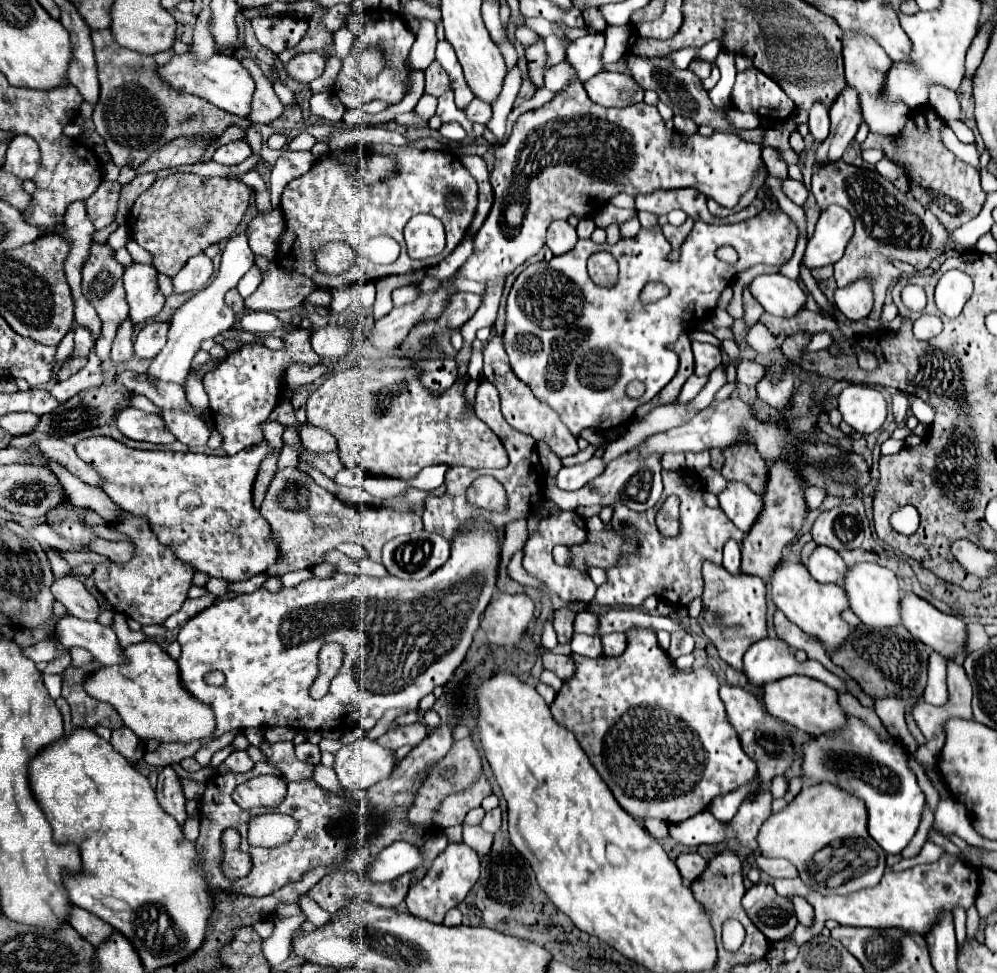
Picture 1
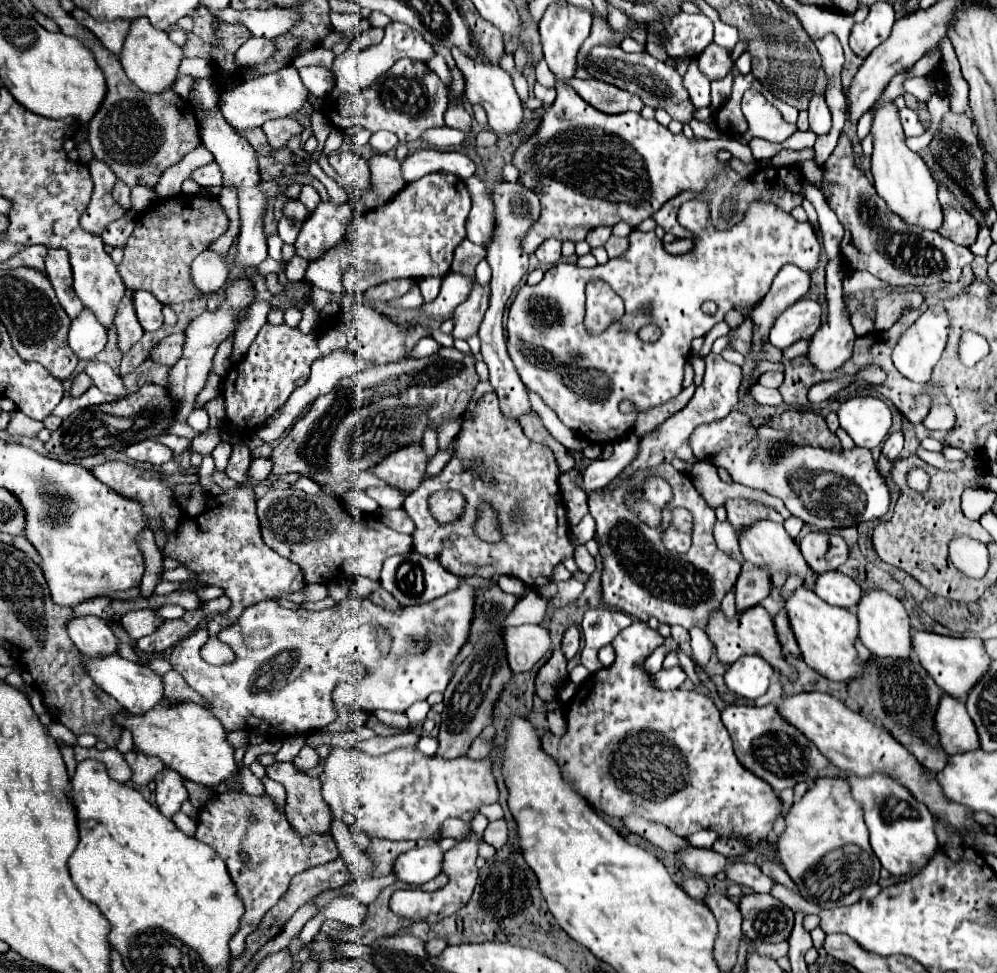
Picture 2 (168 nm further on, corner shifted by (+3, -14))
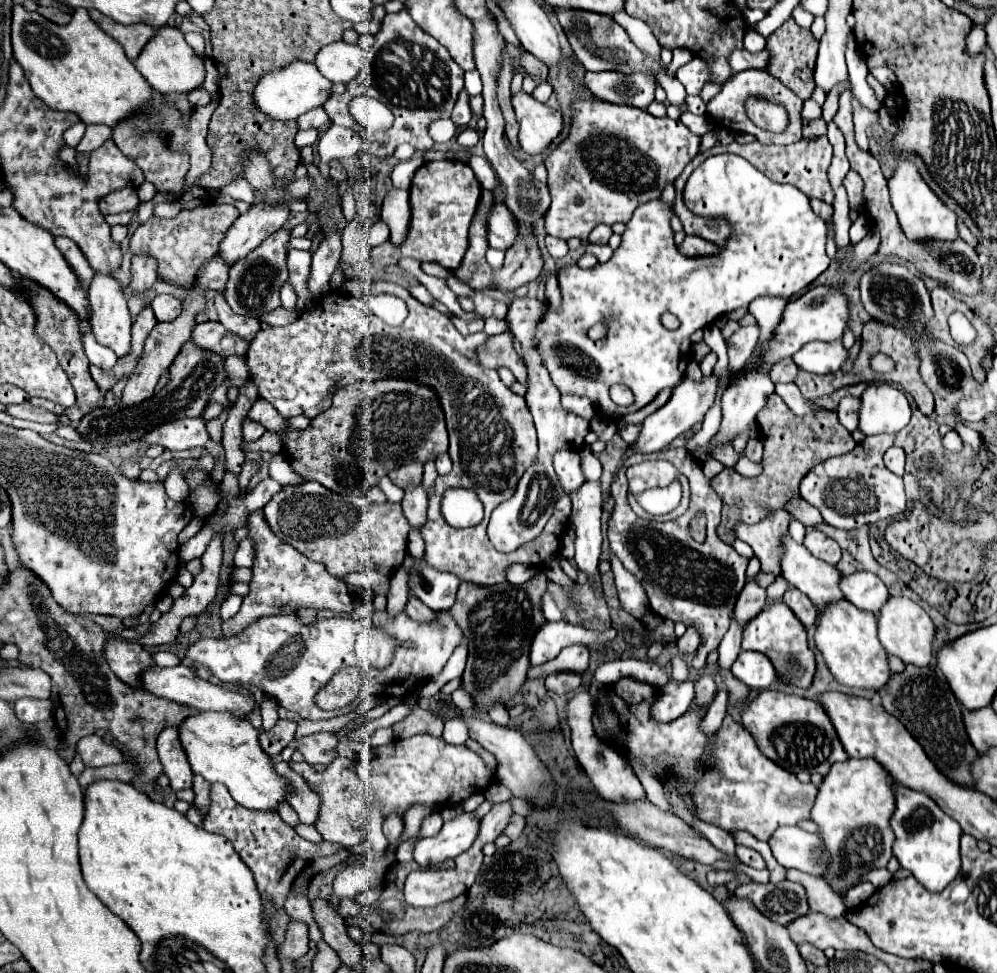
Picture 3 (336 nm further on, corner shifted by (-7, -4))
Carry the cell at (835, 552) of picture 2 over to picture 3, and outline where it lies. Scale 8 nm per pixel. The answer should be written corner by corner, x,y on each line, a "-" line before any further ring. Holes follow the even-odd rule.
810,528
806,532
806,538
804,538
804,546
816,554
816,558
822,558
824,562
836,566
842,558
842,548
838,546
836,540
832,540
830,536
826,536
822,530
818,528

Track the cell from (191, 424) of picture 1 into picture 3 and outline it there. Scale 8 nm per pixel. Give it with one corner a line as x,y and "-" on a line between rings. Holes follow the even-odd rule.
278,230
270,234
256,250
252,250
246,258
230,266
230,280
224,290
224,296
236,314
258,318
260,314
276,310
280,306
280,288
288,278
288,270
286,270
288,236
290,230

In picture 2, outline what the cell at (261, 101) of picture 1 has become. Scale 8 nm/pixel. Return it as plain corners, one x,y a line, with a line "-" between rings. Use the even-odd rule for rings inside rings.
282,118
282,120
270,120
270,122
266,122
262,126
262,130
268,136
268,142
270,142
272,148
282,148
282,146
288,144
288,140
292,136
302,134
304,126
298,120
294,120
294,118

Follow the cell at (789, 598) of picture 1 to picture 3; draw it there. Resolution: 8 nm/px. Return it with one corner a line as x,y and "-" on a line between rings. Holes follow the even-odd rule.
836,600
820,608
814,634
816,648
824,656
832,676
844,686
878,690
888,682
890,668
886,662
886,650
876,636
876,616
872,612
856,610
848,600

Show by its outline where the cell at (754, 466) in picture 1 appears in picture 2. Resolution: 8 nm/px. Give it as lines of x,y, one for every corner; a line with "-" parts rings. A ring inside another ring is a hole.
736,498
736,500
728,500
724,504
726,512
728,512
728,522
732,524
734,532
738,534
738,528
742,528
742,524
748,524
748,520
774,520
774,522
784,522
784,518
772,510
772,508
766,508
764,504
758,504
758,502
750,502
750,500
744,500
744,498

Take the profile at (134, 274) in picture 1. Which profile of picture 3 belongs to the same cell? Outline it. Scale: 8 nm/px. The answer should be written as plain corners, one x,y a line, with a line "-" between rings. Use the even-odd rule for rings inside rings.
154,296
154,300
150,302
154,314
156,314
156,320
158,322
168,322
168,320
174,320
176,316
180,316
182,312
182,304
180,300
176,300
174,296

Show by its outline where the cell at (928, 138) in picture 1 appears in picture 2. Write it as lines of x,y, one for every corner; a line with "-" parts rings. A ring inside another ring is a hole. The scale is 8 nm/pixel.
940,186
940,204
944,210
944,224
938,230
942,236
952,240
960,246
970,246
978,234
978,224
972,220
972,216
966,214
966,210
958,204
952,192

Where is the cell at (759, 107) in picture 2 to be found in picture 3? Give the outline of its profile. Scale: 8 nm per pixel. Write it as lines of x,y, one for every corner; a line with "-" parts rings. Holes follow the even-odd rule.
806,100
800,116
802,116
802,120
818,120
820,114
822,114
822,108
814,100

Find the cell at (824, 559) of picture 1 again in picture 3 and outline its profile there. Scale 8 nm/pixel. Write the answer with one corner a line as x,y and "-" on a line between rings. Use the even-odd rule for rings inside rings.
854,572
842,576
840,590
848,602
860,610
878,614
880,606
888,600
888,590
884,582
872,572

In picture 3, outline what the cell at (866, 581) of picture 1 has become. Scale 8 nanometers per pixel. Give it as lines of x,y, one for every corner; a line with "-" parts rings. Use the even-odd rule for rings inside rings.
890,596
878,614
878,638
888,654
898,656
904,664
928,666
932,658
934,624
930,616
914,600
906,596

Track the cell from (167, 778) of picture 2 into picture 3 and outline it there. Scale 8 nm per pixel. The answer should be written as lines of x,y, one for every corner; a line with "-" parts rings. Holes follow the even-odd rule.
164,728
158,736
156,750
164,768
164,774
170,778
172,792
180,792
186,788
192,788
192,768
188,766
186,754
176,740
176,728

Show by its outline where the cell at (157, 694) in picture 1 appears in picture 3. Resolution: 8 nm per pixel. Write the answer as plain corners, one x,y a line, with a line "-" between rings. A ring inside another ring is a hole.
200,710
178,724
178,738
194,774
204,776
208,782
224,784
240,806
246,806
250,810
276,810
276,804
280,800
286,800
286,794
288,794
286,780
276,776
270,756
264,754
258,744
258,730
246,718
236,718
234,714
228,714
228,712
224,714
224,712

